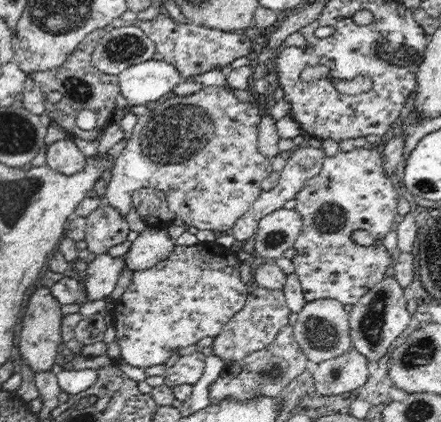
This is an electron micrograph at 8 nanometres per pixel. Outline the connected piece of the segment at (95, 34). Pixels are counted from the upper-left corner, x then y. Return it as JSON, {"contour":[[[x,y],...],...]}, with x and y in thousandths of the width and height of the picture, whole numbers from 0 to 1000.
{"contour":[[[236,69],[211,71],[136,159],[66,175],[91,204],[102,227],[111,218],[134,218],[138,223],[136,239],[125,246],[109,237],[100,242],[102,268],[116,282],[116,289],[134,296],[150,313],[195,334],[215,332],[220,327],[220,308],[204,313],[181,308],[172,299],[177,268],[184,261],[204,261],[220,273],[220,306],[245,301],[256,270],[263,265],[261,232],[265,232],[265,223],[272,216],[268,178],[229,173],[209,149],[209,128],[238,81],[243,78]]]}

